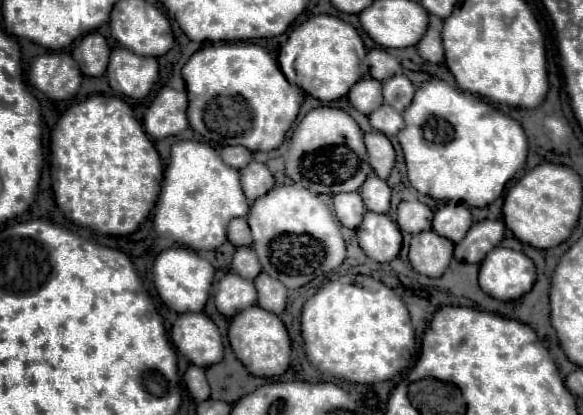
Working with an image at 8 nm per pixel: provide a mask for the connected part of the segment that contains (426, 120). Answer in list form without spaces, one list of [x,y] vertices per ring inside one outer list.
[[[431,78],[423,82],[417,88],[411,106],[407,106],[407,110],[403,112],[403,118],[405,128],[397,134],[397,138],[405,154],[409,184],[419,194],[467,206],[487,206],[503,195],[505,184],[525,166],[527,136],[523,126],[511,116],[501,114],[483,98],[473,96],[471,92],[457,90],[445,80]]]

